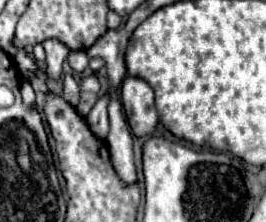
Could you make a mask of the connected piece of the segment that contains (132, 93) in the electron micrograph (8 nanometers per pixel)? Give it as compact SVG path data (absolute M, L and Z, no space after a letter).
M126 75L122 81L120 99L122 99L122 107L132 131L140 137L150 135L158 123L152 87L140 77Z

